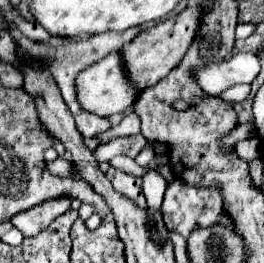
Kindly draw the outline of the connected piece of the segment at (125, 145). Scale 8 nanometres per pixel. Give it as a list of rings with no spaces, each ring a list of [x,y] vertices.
[[[137,133],[137,135],[131,135],[131,137],[119,137],[119,139],[113,139],[105,145],[99,145],[93,151],[93,155],[95,155],[97,161],[109,161],[117,155],[137,157],[139,151],[142,151],[145,145],[149,145],[149,141],[141,133]]]

